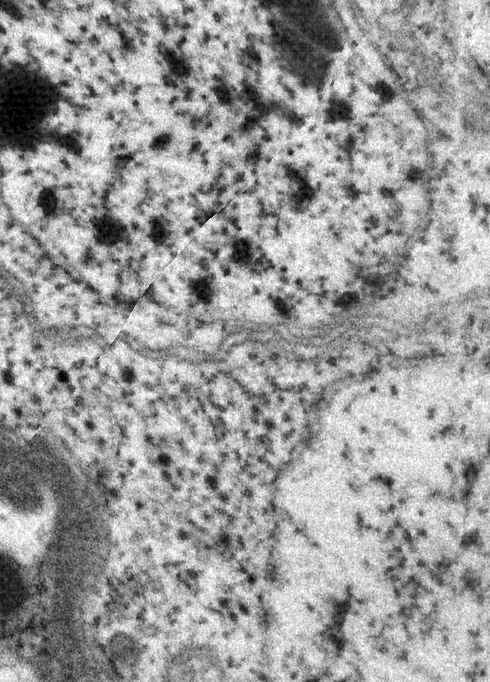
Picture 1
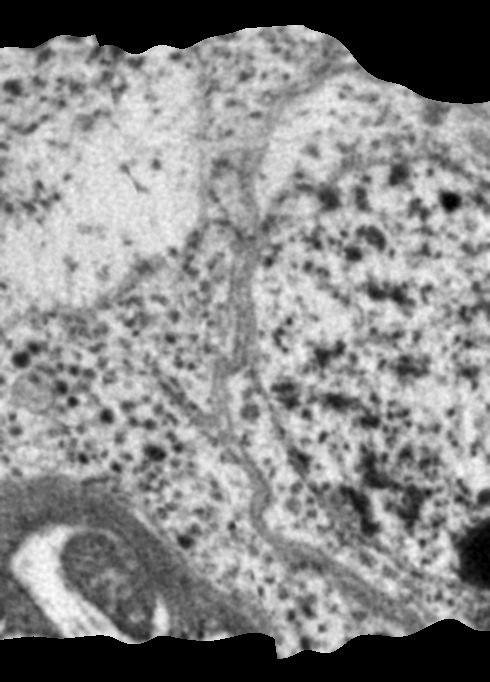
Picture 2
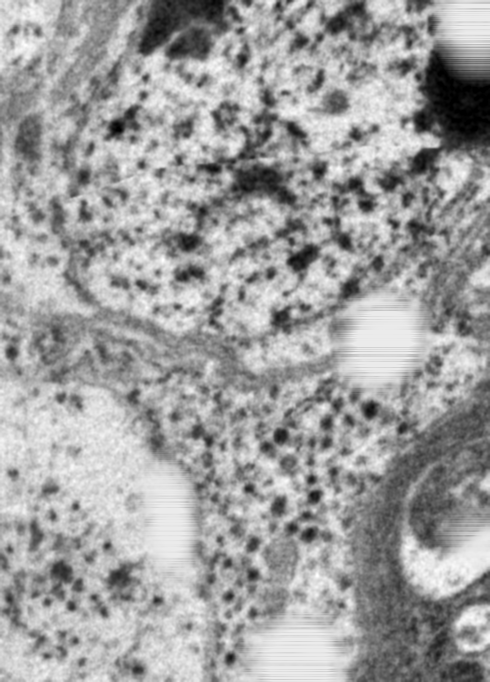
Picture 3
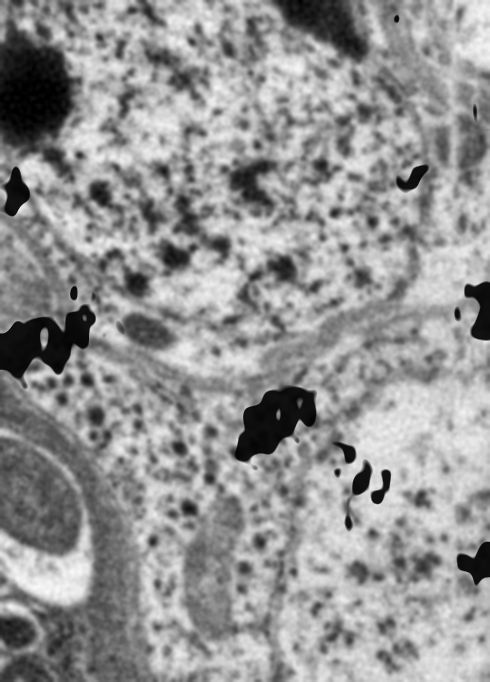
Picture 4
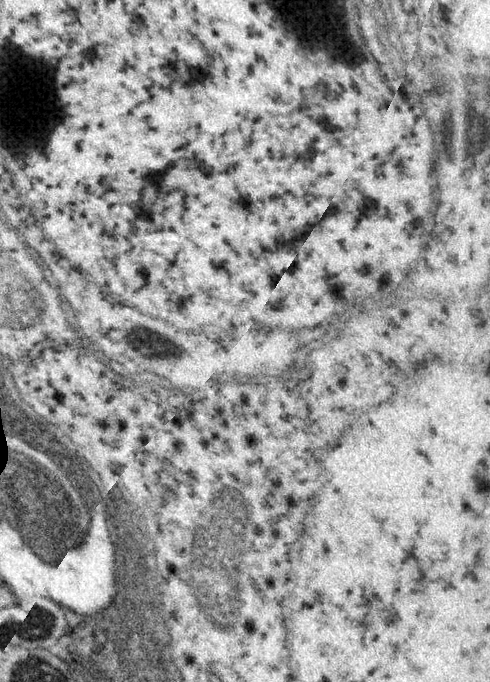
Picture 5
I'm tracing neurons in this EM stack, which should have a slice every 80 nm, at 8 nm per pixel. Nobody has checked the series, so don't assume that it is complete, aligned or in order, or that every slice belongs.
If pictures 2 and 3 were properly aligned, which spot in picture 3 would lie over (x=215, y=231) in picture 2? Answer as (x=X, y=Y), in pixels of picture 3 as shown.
(x=115, y=366)

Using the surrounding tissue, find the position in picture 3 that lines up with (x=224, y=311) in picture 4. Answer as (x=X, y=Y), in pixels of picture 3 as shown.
(x=256, y=313)

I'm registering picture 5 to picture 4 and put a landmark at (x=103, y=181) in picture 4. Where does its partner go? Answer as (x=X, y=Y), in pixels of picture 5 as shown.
(x=97, y=190)

